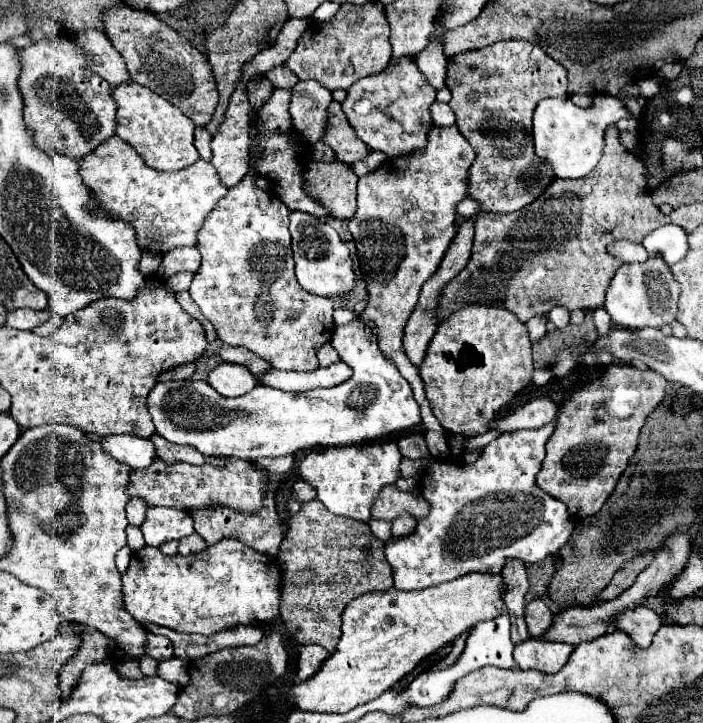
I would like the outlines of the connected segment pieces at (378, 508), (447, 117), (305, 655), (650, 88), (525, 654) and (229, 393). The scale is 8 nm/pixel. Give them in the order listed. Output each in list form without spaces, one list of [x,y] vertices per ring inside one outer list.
[[[397,485],[385,487],[373,505],[373,517],[383,521],[393,521],[403,513],[409,513],[413,519],[425,519],[431,511],[431,505],[419,491],[401,491]]]
[[[435,101],[431,111],[433,111],[433,123],[435,125],[439,125],[439,127],[455,125],[455,113],[453,113],[453,109],[447,103]]]
[[[303,645],[299,651],[299,659],[297,659],[297,677],[301,681],[309,679],[309,675],[313,675],[317,671],[317,667],[329,657],[329,653],[319,647],[319,645]]]
[[[646,77],[638,83],[640,94],[646,99],[650,99],[660,92],[659,81],[655,77]]]
[[[531,641],[517,645],[513,651],[513,659],[519,669],[535,669],[547,675],[559,673],[569,655],[573,653],[573,645],[569,643],[555,643],[555,641]]]
[[[223,361],[209,373],[207,383],[211,383],[223,397],[239,397],[257,385],[257,377],[249,373],[247,367]]]

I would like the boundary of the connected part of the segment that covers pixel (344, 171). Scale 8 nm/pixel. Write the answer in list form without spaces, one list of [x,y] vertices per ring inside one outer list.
[[[307,163],[305,191],[319,201],[329,217],[353,219],[357,209],[357,177],[343,163]]]

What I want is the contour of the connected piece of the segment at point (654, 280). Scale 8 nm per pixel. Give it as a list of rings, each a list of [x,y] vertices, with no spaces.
[[[649,255],[649,259],[645,263],[629,263],[629,265],[621,265],[615,273],[615,277],[609,283],[607,289],[607,297],[605,297],[605,311],[611,315],[613,323],[619,327],[627,327],[627,329],[643,329],[643,327],[665,327],[669,325],[673,329],[673,335],[681,337],[681,331],[685,331],[685,327],[679,325],[677,317],[677,301],[679,301],[679,281],[673,277],[669,265],[665,263],[663,257],[659,255]]]

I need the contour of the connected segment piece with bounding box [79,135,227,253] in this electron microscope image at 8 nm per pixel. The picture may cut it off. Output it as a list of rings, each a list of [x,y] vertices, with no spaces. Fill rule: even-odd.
[[[117,135],[85,155],[79,173],[93,193],[93,205],[105,209],[113,219],[131,223],[141,249],[151,253],[197,245],[197,231],[203,227],[209,211],[217,207],[217,201],[227,195],[227,187],[223,187],[215,167],[209,161],[199,159],[191,167],[175,173],[153,171],[135,153],[135,149],[117,139]]]

